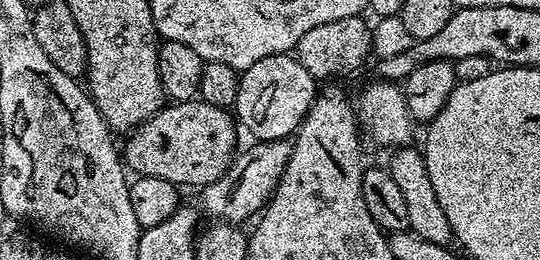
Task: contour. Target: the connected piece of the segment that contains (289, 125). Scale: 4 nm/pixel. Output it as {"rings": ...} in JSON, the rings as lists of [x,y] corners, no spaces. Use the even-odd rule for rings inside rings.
{"rings":[[[290,53],[274,54],[265,56],[265,60],[257,60],[257,64],[240,73],[233,114],[238,125],[252,134],[252,139],[261,142],[290,139],[302,126],[316,97],[317,79],[305,72],[299,59]]]}

